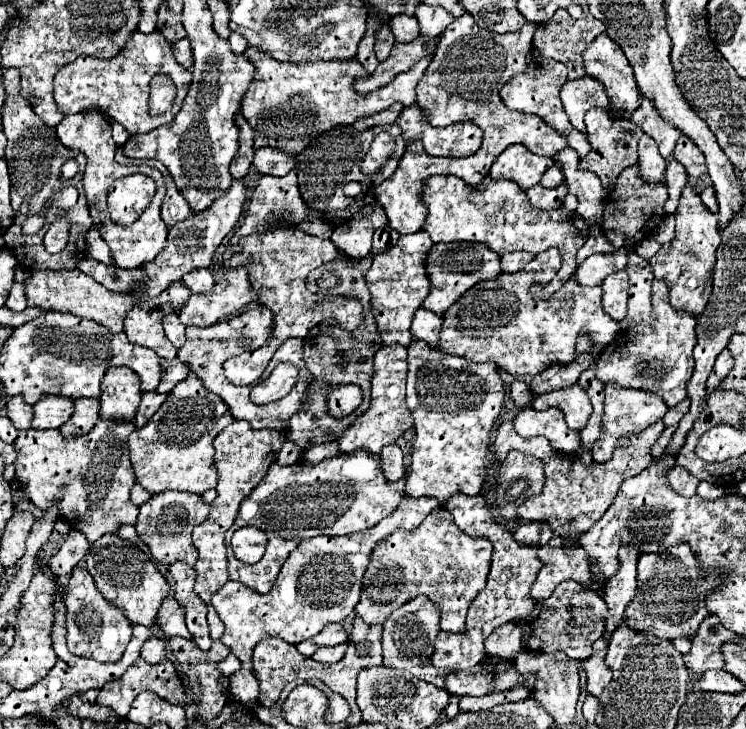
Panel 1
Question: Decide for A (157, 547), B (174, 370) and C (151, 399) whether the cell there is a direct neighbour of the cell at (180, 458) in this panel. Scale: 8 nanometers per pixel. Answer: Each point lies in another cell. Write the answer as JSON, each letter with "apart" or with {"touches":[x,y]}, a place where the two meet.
{"A":{"touches":[177,490]},"B":{"touches":[178,383]},"C":{"touches":[153,414]}}

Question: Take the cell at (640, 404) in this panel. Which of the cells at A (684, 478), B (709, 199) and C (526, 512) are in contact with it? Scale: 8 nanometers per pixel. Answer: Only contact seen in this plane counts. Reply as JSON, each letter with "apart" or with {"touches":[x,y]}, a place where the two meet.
{"A":"apart","B":"apart","C":{"touches":[624,439]}}

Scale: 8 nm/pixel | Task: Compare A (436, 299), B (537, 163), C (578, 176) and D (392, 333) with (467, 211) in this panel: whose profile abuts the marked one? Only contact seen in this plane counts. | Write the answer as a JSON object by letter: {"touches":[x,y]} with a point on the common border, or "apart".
{"A":{"touches":[472,242]},"B":{"touches":[508,180]},"C":{"touches":[582,218]},"D":{"touches":[429,235]}}

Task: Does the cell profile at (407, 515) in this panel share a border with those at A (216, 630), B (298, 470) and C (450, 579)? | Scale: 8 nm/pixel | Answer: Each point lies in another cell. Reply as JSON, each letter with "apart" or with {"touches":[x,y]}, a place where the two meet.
{"A":{"touches":[219,618]},"B":{"touches":[305,540]},"C":{"touches":[382,540]}}

